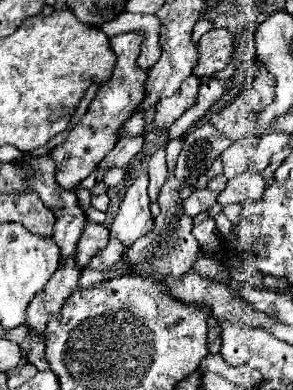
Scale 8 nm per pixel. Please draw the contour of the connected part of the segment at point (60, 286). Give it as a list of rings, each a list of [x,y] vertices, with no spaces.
[[[75,256],[67,258],[65,264],[49,278],[47,286],[31,300],[27,308],[27,320],[25,326],[33,336],[43,336],[43,330],[47,328],[47,322],[51,316],[59,314],[63,302],[69,298],[73,290],[77,290],[81,270],[75,266]]]

